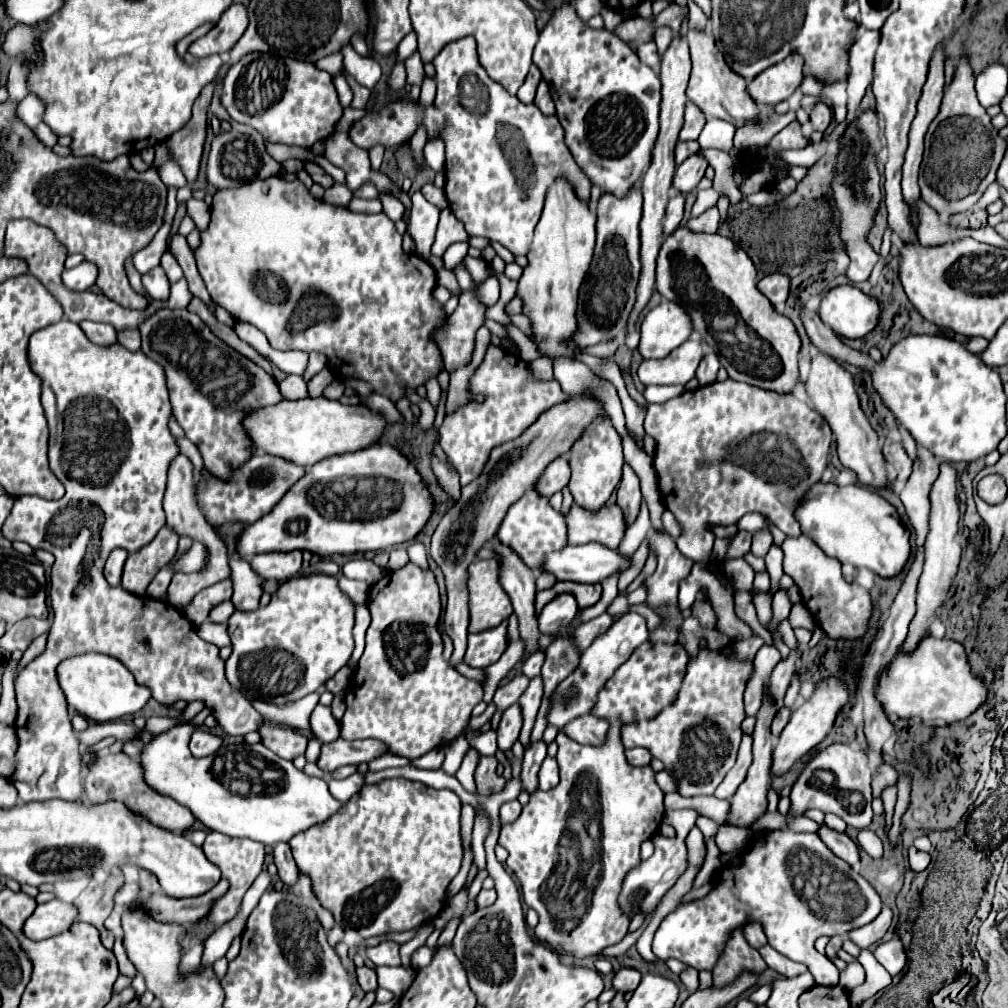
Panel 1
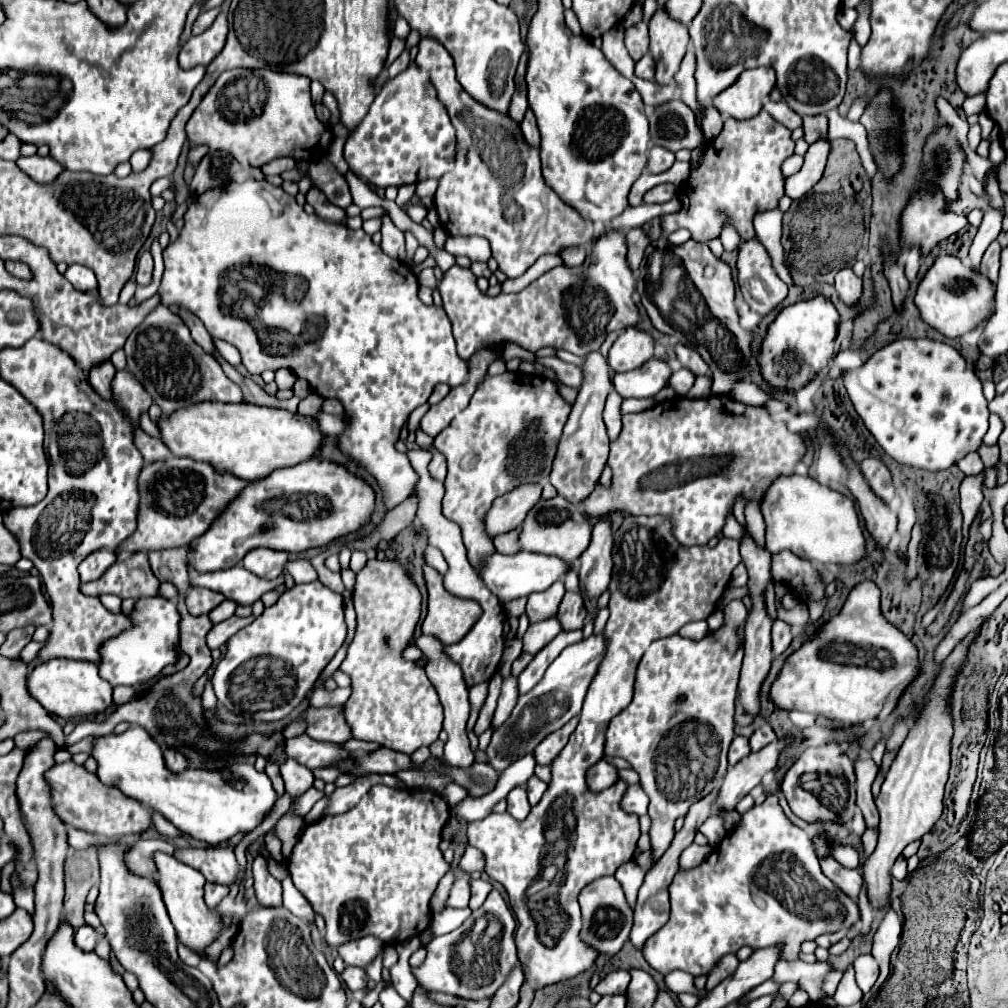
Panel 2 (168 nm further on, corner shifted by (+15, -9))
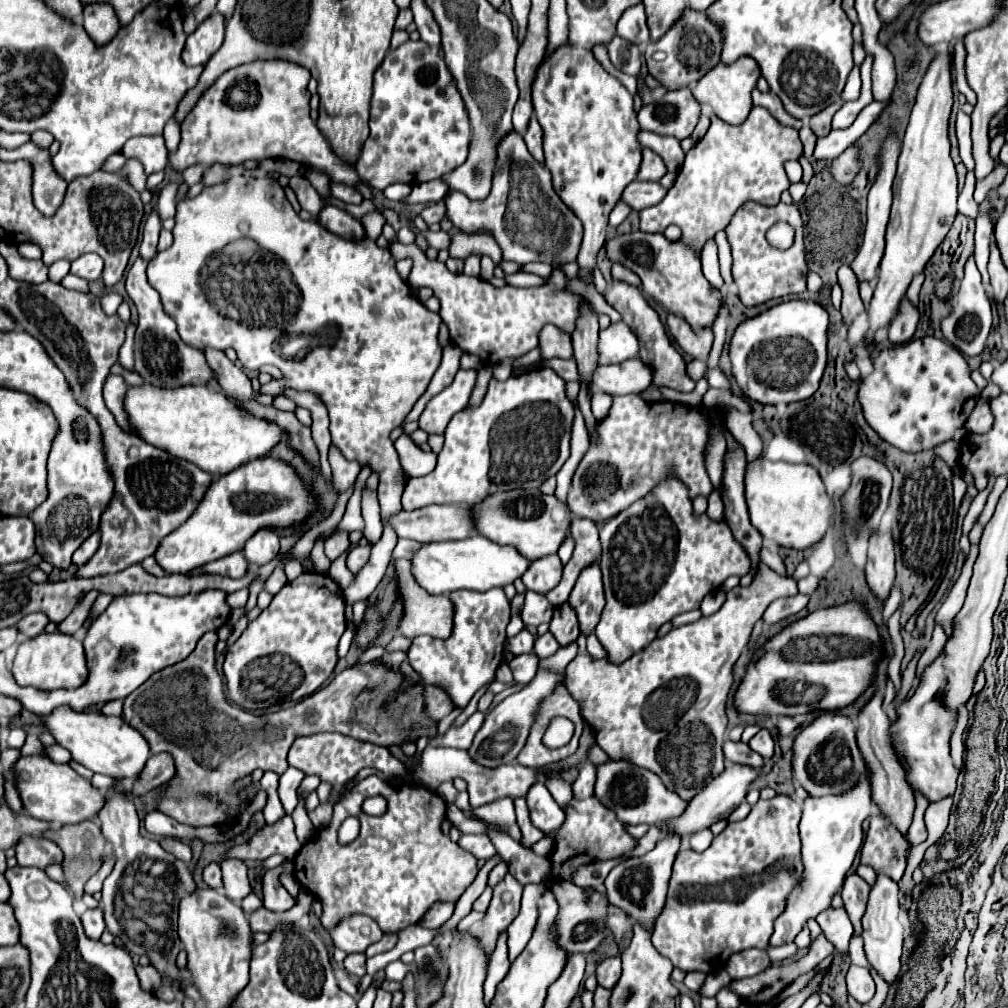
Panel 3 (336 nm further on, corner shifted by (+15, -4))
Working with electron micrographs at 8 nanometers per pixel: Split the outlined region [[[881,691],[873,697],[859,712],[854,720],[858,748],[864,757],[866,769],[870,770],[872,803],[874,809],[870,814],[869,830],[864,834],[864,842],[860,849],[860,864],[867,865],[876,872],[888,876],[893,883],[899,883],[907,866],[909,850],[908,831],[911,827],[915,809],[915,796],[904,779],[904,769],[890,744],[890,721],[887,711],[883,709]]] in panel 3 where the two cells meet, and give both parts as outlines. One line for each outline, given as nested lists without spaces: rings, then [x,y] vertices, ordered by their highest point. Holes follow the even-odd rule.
[[[881,691],[875,692],[873,697],[859,712],[854,720],[856,725],[856,738],[858,748],[864,757],[866,769],[870,770],[870,783],[872,789],[872,803],[874,807],[897,828],[898,832],[908,841],[908,831],[911,827],[915,809],[915,796],[904,779],[904,769],[890,744],[890,721],[887,711],[883,709]]]
[[[876,808],[870,814],[870,823],[860,849],[860,864],[899,883],[907,866],[909,841]]]

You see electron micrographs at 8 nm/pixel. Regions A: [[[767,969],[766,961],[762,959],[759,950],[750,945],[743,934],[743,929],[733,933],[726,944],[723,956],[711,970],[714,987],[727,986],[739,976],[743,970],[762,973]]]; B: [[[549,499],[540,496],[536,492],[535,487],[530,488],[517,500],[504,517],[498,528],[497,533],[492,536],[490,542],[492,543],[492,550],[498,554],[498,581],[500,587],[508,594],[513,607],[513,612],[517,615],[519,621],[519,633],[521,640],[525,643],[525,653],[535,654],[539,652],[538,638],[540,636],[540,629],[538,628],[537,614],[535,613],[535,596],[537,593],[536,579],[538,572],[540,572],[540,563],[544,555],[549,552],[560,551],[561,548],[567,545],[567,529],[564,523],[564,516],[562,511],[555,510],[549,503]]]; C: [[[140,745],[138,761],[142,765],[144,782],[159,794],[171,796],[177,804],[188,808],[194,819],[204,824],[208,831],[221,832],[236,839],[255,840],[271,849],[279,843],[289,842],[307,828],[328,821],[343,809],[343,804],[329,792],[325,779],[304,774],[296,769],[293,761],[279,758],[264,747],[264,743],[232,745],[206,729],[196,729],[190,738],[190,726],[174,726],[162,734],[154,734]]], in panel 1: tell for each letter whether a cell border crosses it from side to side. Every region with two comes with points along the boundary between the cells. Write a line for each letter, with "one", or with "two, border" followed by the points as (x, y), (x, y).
A: one
B: two, border (497, 533), (497, 537), (503, 543), (509, 546), (532, 570), (537, 572)
C: two, border (190, 738), (188, 742), (189, 751), (195, 757), (210, 755), (225, 743)

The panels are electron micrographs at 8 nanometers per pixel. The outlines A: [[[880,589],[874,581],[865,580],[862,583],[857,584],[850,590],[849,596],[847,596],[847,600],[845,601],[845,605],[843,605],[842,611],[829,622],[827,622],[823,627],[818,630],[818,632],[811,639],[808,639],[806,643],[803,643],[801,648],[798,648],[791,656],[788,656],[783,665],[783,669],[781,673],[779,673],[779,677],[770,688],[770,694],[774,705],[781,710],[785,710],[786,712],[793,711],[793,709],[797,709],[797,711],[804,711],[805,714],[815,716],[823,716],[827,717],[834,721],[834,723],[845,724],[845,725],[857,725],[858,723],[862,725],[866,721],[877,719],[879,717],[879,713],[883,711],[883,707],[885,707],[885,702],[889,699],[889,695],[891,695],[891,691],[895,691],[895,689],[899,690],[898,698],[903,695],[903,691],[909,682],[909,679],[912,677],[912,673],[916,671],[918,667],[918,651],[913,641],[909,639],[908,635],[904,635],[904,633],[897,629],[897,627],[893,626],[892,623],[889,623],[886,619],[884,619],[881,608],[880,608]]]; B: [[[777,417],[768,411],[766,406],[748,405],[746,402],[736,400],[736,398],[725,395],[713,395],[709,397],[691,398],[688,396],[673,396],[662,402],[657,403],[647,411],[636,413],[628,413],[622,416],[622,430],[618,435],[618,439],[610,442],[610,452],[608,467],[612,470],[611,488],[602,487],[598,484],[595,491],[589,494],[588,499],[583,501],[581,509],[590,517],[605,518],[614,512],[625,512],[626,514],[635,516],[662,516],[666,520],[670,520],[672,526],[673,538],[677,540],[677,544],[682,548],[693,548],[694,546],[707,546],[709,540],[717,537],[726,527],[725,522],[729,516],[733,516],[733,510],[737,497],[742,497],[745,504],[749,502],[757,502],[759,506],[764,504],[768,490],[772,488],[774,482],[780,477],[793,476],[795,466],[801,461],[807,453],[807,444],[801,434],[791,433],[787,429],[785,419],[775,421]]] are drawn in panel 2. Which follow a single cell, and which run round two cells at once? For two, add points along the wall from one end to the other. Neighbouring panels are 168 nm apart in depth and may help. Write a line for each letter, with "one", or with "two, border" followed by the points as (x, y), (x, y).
A: one
B: one

